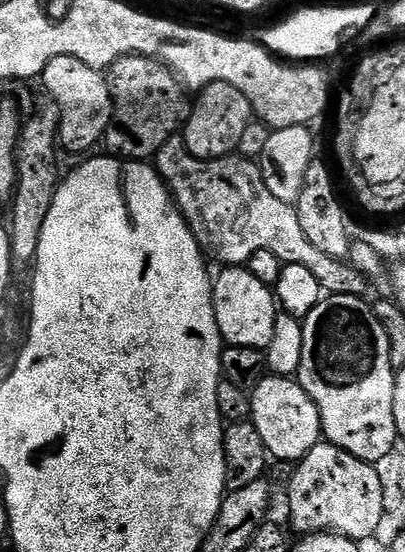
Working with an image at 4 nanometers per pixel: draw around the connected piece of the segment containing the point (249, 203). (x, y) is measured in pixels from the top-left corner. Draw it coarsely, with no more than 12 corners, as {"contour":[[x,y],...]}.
{"contour":[[174,137],[155,170],[210,260],[267,249],[322,292],[362,294],[319,253],[296,206],[234,153],[200,159]]}

